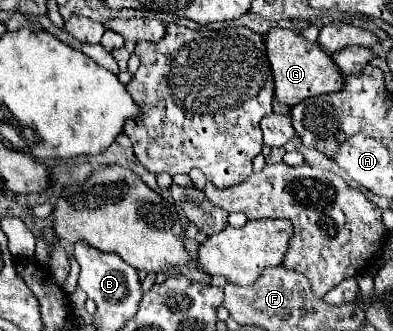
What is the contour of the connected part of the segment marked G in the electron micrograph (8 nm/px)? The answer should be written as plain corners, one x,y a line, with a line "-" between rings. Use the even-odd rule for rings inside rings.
272,28
264,40
274,74
274,96
280,104
294,106
306,98
342,90
342,72
334,68
334,60
330,60
330,54
322,50
316,42
310,42
302,34
294,34
292,30
284,28

